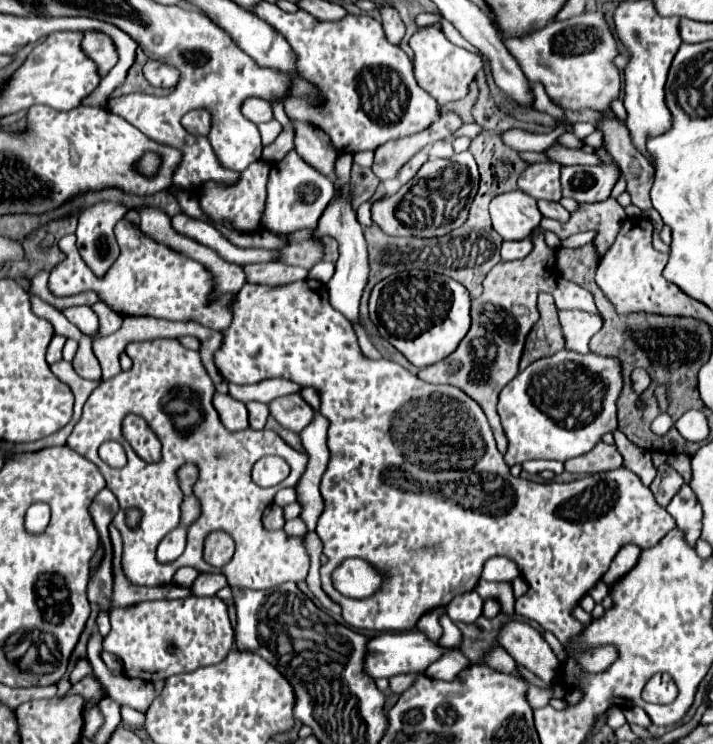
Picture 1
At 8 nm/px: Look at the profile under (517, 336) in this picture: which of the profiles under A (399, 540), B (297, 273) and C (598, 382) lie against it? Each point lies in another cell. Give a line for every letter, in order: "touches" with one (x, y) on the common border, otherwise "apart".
A: touches (473, 400)
B: apart
C: touches (499, 415)

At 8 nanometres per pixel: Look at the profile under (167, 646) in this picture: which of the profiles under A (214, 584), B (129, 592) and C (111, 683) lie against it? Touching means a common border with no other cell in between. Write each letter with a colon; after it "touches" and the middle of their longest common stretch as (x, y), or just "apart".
A: touches (203, 595)
B: touches (152, 600)
C: touches (137, 677)

